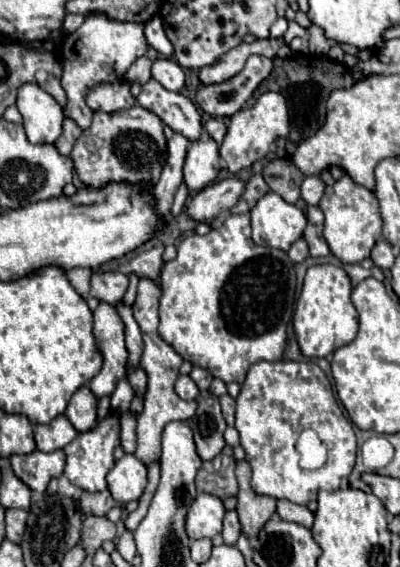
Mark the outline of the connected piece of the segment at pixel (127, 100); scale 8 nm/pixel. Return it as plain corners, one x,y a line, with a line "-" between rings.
105,83
97,85
87,95
87,105
93,111
105,111
115,113
121,109
129,109
135,103
135,99
129,93
129,83

